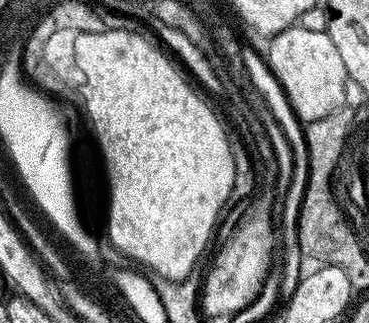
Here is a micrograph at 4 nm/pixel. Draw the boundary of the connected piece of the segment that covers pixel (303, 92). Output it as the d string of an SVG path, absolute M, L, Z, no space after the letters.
M300 27L284 29L268 42L268 51L268 72L283 87L298 121L308 123L321 120L328 116L329 109L341 101L344 85L341 58L337 56L336 48L332 48L326 41L325 33L311 32Z

